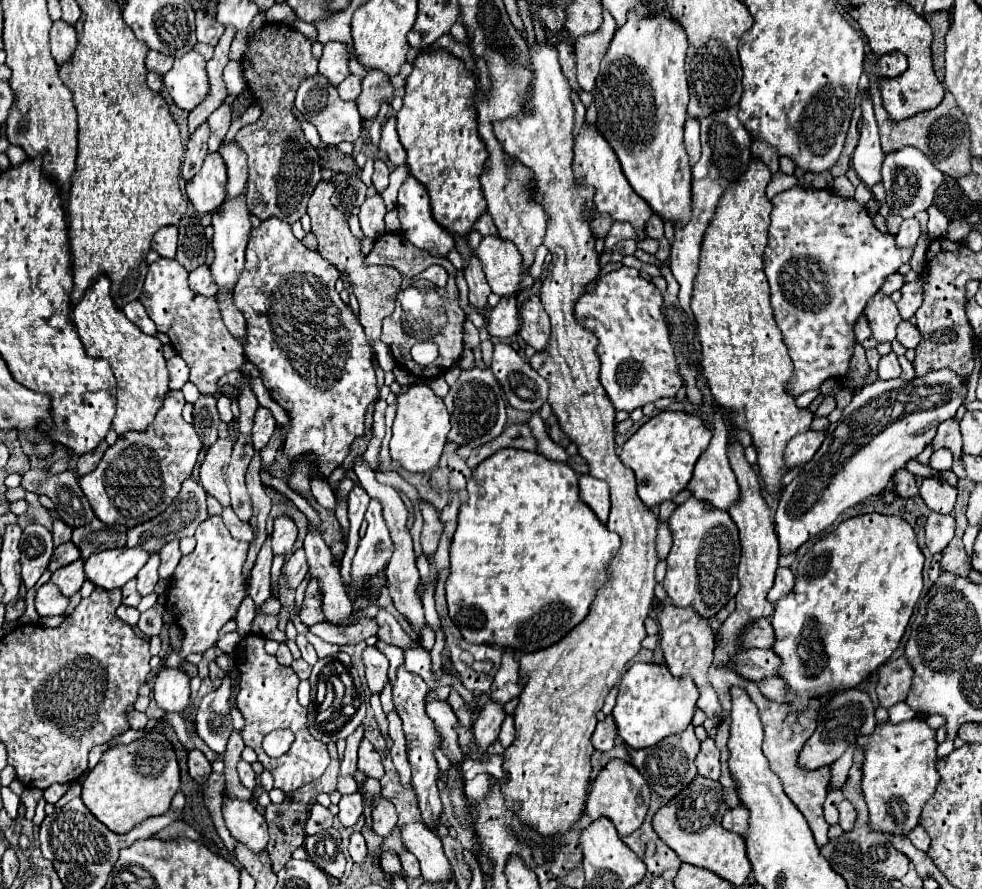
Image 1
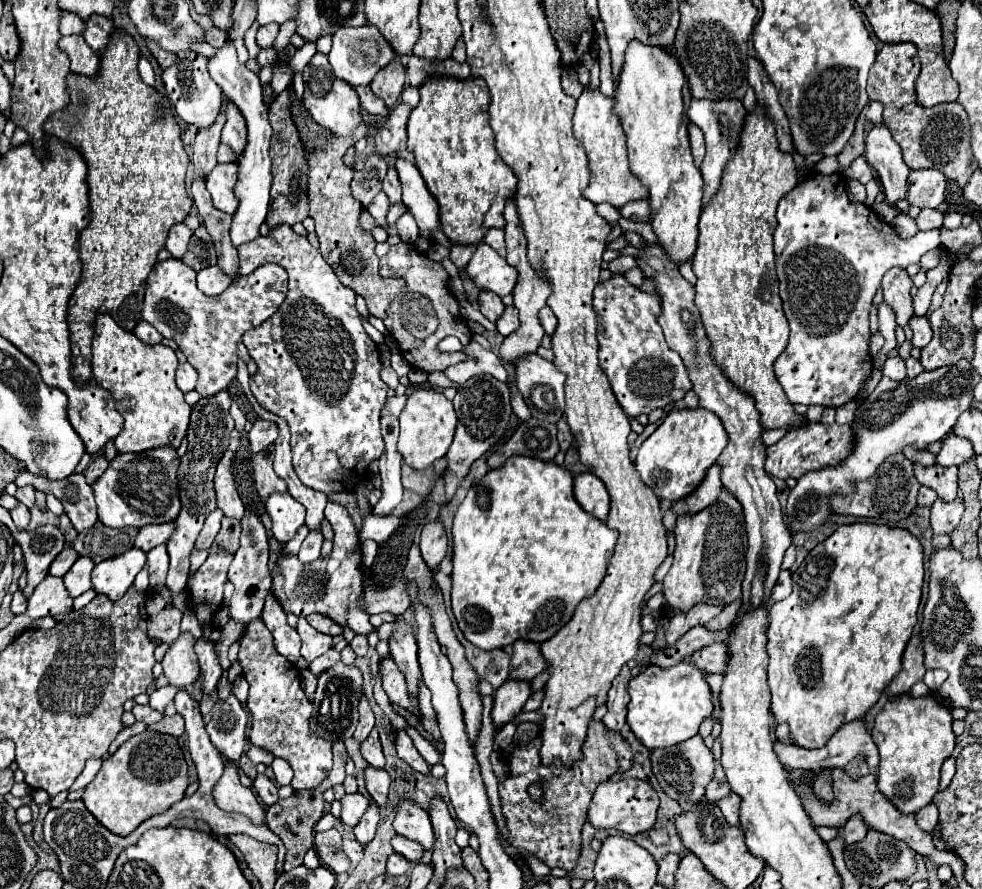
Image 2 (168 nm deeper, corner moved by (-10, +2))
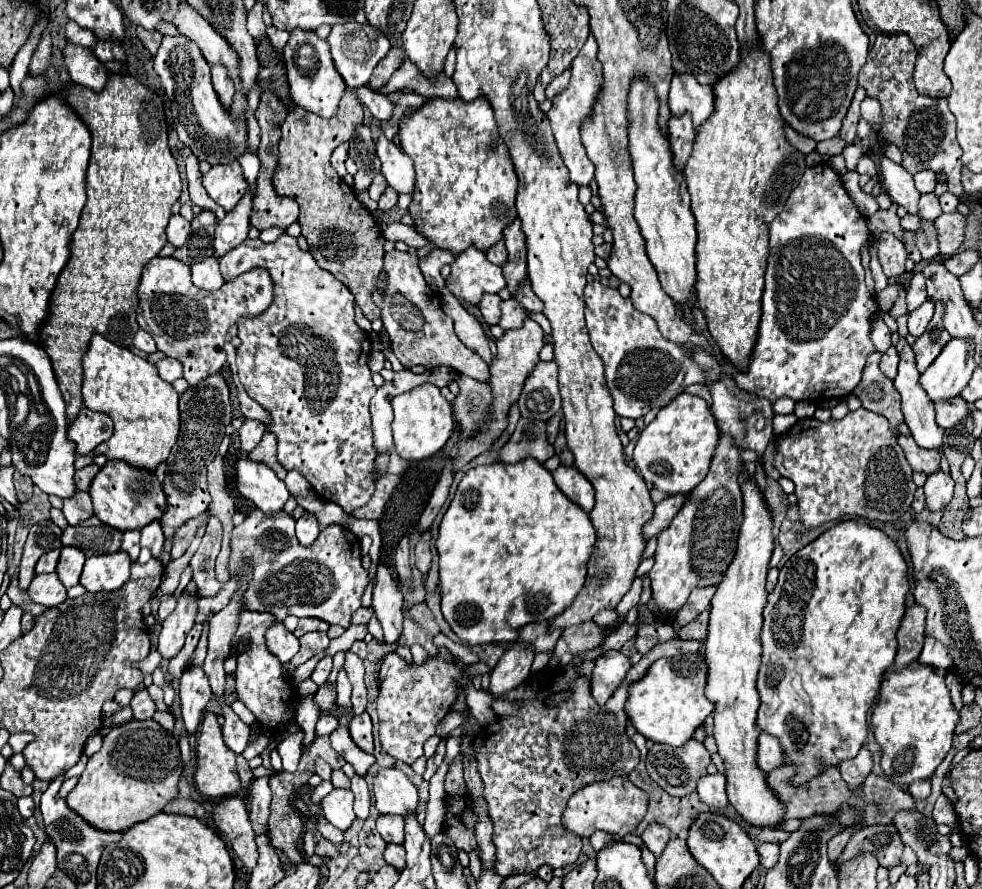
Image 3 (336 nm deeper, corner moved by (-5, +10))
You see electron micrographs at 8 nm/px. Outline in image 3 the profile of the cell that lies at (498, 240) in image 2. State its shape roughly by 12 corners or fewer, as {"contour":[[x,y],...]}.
{"contour":[[505,243],[487,251],[487,259],[499,267],[507,263]]}

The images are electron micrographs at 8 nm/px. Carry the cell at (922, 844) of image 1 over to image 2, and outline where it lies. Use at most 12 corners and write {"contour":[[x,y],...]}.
{"contour":[[926,805],[916,813],[920,829],[934,835],[938,825],[936,805]]}

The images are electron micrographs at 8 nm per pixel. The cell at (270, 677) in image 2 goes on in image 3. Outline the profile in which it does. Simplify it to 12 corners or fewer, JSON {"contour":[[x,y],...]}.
{"contour":[[243,611],[231,639],[239,699],[273,731],[293,685],[265,645],[271,613]]}

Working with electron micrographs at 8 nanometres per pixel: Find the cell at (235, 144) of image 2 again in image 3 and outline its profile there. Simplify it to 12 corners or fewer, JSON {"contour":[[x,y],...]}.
{"contour":[[213,65],[211,79],[221,103],[229,109],[235,85],[223,65]]}

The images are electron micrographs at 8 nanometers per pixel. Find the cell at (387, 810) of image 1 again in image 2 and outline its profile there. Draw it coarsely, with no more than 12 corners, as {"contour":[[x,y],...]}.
{"contour":[[366,769],[366,789],[380,807],[388,801],[386,769]]}

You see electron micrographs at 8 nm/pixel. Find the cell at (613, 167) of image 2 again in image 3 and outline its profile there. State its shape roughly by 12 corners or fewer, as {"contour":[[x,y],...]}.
{"contour":[[589,37],[569,85],[547,113],[571,183],[589,185],[593,163],[579,125],[603,77]]}

